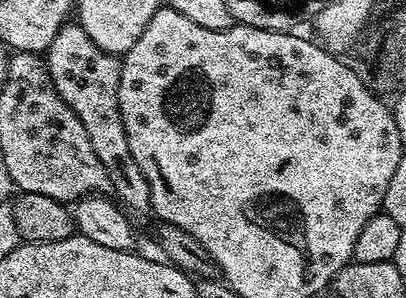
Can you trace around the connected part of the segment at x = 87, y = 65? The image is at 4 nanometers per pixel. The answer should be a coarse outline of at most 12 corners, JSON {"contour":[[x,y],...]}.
{"contour":[[79,22],[50,41],[54,89],[86,125],[111,194],[149,214],[118,105],[121,60]]}

